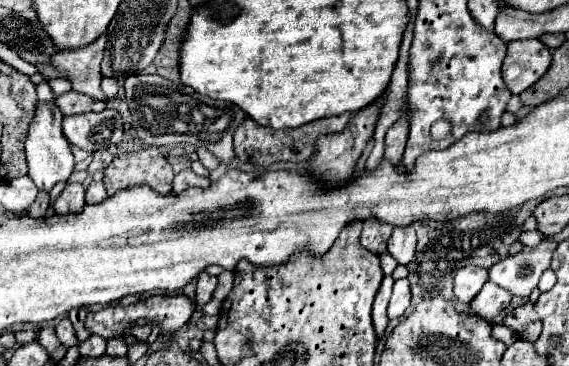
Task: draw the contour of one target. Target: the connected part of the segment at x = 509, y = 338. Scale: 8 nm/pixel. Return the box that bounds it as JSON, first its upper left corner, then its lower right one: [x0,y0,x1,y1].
[493,326,517,346]

